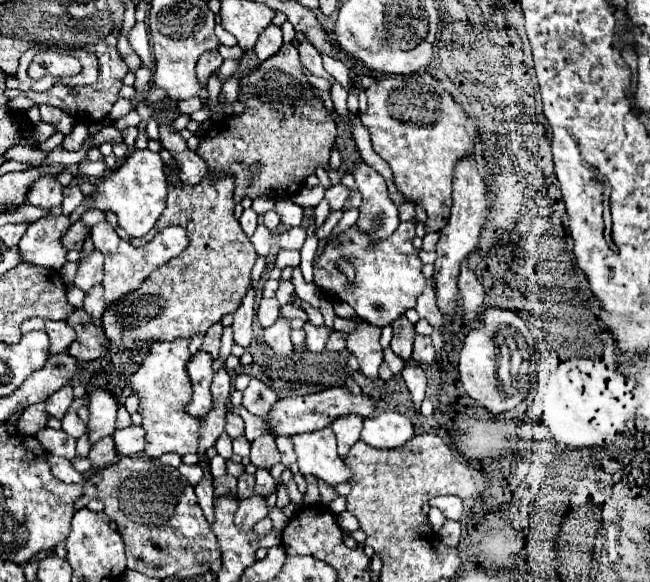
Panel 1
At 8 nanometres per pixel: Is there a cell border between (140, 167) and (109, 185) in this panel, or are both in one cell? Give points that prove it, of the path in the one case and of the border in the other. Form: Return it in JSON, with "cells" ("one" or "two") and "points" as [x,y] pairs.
{"cells":"one","points":[[129,171]]}

